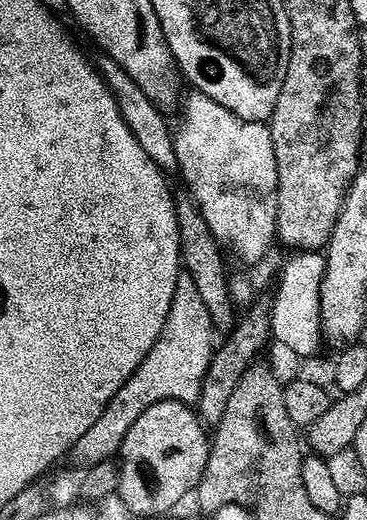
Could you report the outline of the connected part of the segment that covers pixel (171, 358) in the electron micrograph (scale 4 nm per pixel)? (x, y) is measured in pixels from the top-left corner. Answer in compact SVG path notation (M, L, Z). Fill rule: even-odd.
M186 273L178 275L175 281L175 293L171 297L171 309L167 313L167 321L163 325L155 345L151 345L147 357L143 357L143 361L137 366L135 373L124 376L115 397L111 397L111 401L103 409L103 413L99 413L99 421L95 421L95 425L91 425L91 429L87 429L87 433L83 433L83 437L79 437L79 441L71 449L72 454L74 456L77 454L85 465L103 462L104 459L116 456L120 452L121 442L127 429L131 429L131 425L135 425L135 417L139 417L139 413L143 413L143 409L164 399L178 399L181 403L196 404L199 389L203 385L203 377L207 373L207 365L215 350L213 332L215 332L215 326L211 314L207 311L207 306L203 305L203 300L199 297L199 292L191 276Z

